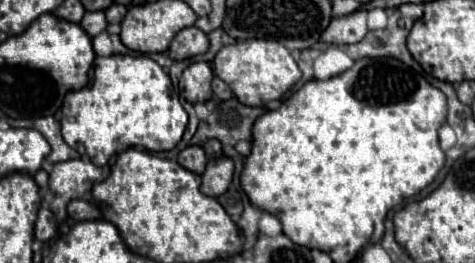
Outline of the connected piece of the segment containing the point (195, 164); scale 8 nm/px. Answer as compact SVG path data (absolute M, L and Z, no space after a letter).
M189 145L189 147L185 147L181 153L179 153L179 163L185 167L185 169L189 169L189 171L193 171L193 173L197 173L197 175L201 175L203 171L205 171L205 163L207 163L207 159L205 159L205 153L203 153L203 149L199 147L199 145Z

